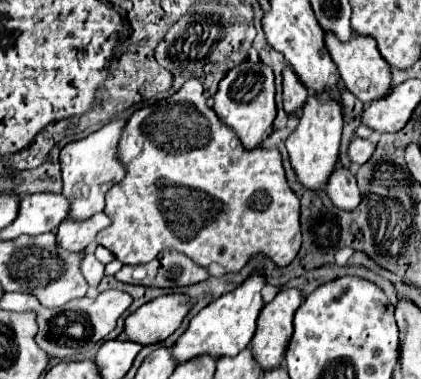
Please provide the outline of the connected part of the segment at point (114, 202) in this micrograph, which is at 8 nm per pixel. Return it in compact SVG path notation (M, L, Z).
M189 79L189 81L183 83L183 87L177 93L169 95L167 99L161 99L155 105L137 109L131 115L131 119L127 121L125 129L123 129L123 135L121 135L121 141L119 141L119 159L127 167L127 177L119 185L113 185L113 189L107 193L105 213L111 219L111 225L97 233L97 243L107 247L115 255L115 259L119 259L121 263L125 263L125 265L145 265L145 263L153 261L159 255L159 251L165 249L165 247L177 249L179 253L187 255L189 259L193 259L201 267L207 267L211 263L219 263L223 267L227 267L227 271L233 271L233 273L241 271L257 253L261 253L267 259L271 259L277 267L287 267L295 259L295 255L297 255L297 251L301 247L299 199L287 185L285 171L283 171L283 165L281 165L281 153L277 149L273 149L273 147L271 149L265 149L265 147L245 149L241 145L239 137L235 135L235 131L229 129L227 125L223 125L219 121L219 117L215 115L215 111L207 105L207 99L203 95L203 85L201 85L199 79Z

